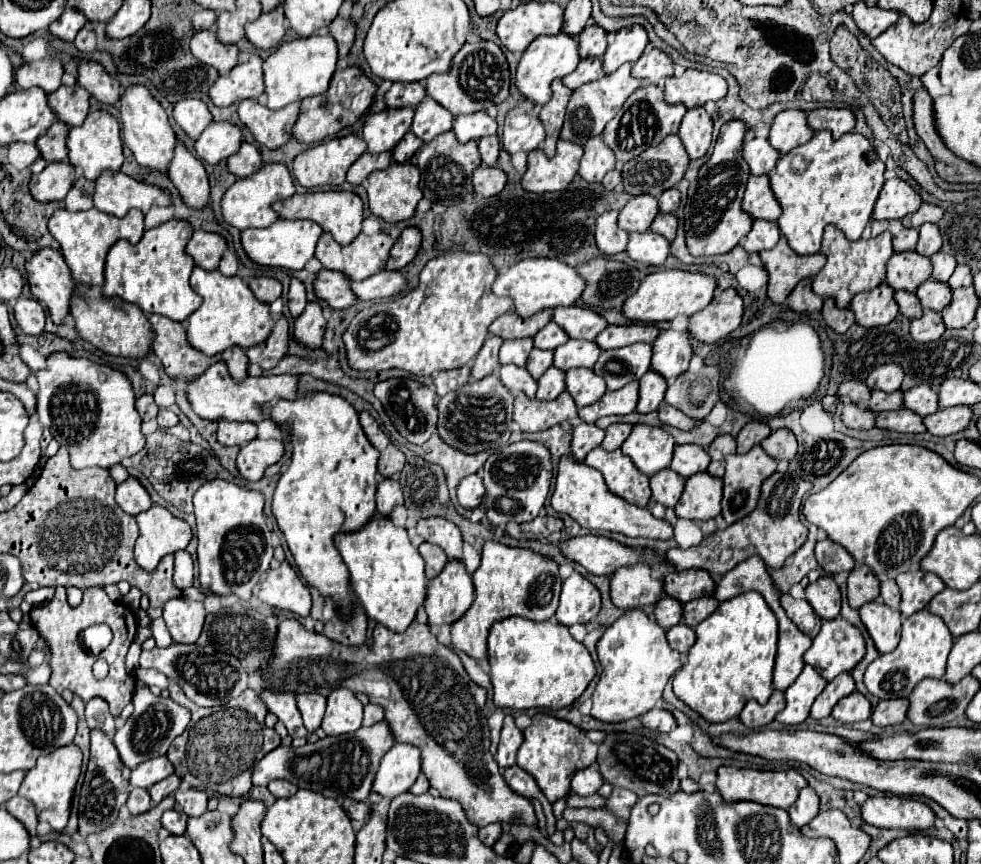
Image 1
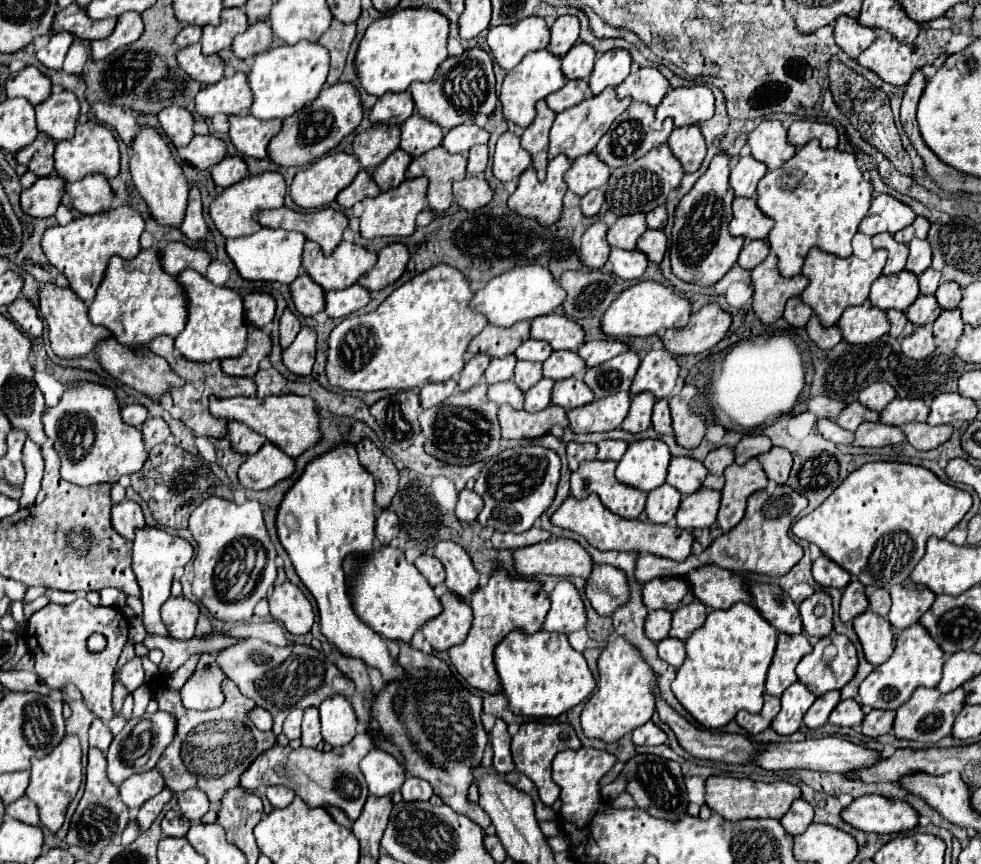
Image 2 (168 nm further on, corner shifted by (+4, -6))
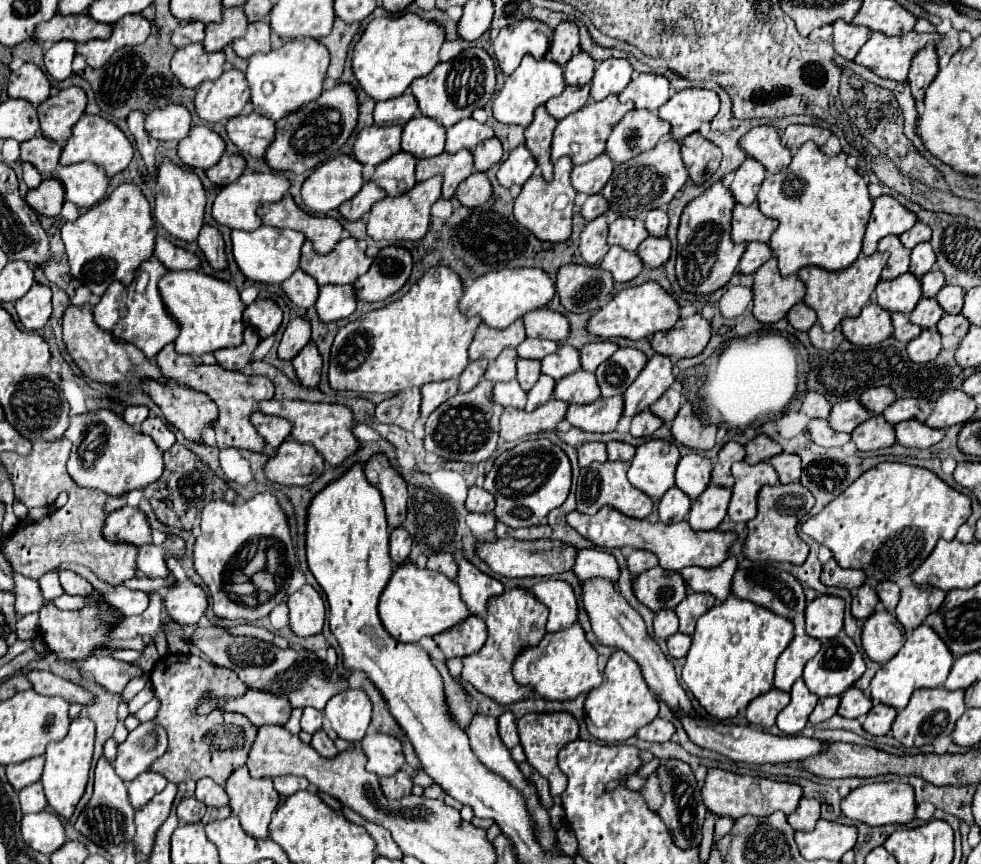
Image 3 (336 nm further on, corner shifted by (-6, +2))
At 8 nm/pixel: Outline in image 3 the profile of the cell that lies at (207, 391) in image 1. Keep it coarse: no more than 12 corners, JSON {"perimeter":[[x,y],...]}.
{"perimeter":[[262,400],[292,422],[290,436],[338,466],[358,442],[352,410],[306,400]]}

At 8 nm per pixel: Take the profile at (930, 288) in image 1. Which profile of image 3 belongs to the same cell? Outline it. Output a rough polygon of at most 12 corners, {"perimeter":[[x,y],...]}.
{"perimeter":[[922,298],[908,318],[920,328],[936,326],[944,310]]}

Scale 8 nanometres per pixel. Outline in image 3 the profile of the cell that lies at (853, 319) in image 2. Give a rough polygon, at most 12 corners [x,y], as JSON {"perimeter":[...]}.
{"perimeter":[[876,302],[840,328],[852,344],[870,346],[892,334],[892,320]]}

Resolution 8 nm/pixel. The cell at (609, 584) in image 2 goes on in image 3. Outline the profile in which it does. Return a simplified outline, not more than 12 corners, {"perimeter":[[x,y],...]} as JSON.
{"perimeter":[[580,550],[574,572],[580,580],[614,584],[620,566],[608,550]]}

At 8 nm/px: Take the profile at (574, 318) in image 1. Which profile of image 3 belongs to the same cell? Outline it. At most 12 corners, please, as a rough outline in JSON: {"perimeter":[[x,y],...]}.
{"perimeter":[[542,308],[524,318],[526,336],[566,340],[570,320]]}

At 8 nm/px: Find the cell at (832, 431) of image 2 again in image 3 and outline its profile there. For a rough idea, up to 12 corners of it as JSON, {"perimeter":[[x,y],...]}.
{"perimeter":[[810,420],[806,428],[820,446],[842,446],[850,434],[832,430],[828,420]]}

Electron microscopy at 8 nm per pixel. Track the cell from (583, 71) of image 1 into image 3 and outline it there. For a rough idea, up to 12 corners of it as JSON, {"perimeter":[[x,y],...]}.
{"perimeter":[[566,86],[560,96],[546,102],[546,110],[554,118],[586,106],[590,86]]}

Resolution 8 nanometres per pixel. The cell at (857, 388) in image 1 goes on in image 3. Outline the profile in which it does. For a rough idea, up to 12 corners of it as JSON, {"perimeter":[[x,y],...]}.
{"perimeter":[[808,392],[802,412],[808,418],[828,418],[832,404],[818,392]]}

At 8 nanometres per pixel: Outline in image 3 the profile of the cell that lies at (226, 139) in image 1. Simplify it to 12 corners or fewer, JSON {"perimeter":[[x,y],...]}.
{"perimeter":[[194,126],[178,144],[190,168],[208,170],[226,142],[208,126]]}

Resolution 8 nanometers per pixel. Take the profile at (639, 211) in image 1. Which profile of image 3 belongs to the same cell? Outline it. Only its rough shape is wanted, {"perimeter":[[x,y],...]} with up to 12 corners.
{"perimeter":[[616,218],[608,244],[636,252],[648,236],[640,218]]}

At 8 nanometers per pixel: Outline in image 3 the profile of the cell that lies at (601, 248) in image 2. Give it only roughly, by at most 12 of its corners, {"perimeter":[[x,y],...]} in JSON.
{"perimeter":[[606,216],[586,224],[580,254],[590,266],[600,264],[610,248]]}

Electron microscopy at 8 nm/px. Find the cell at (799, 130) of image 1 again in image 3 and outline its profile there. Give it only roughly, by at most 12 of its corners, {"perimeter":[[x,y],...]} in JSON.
{"perimeter":[[756,126],[740,146],[776,174],[792,162],[774,126]]}

